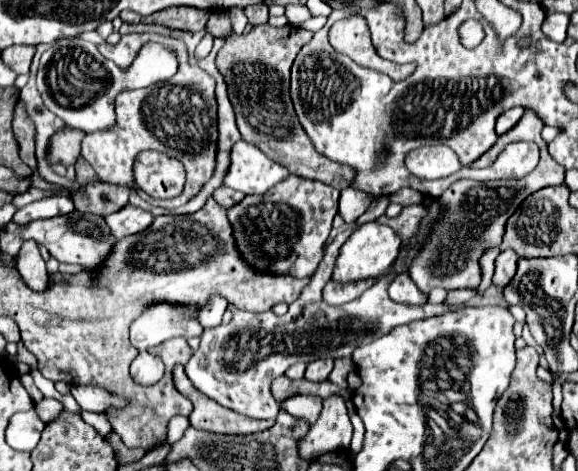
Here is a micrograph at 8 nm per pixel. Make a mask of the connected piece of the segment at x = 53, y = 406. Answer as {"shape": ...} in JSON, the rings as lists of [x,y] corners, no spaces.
{"shape":[[[41,399],[39,403],[35,403],[35,409],[45,423],[51,423],[59,417],[59,413],[63,411],[63,405],[57,399]]]}

